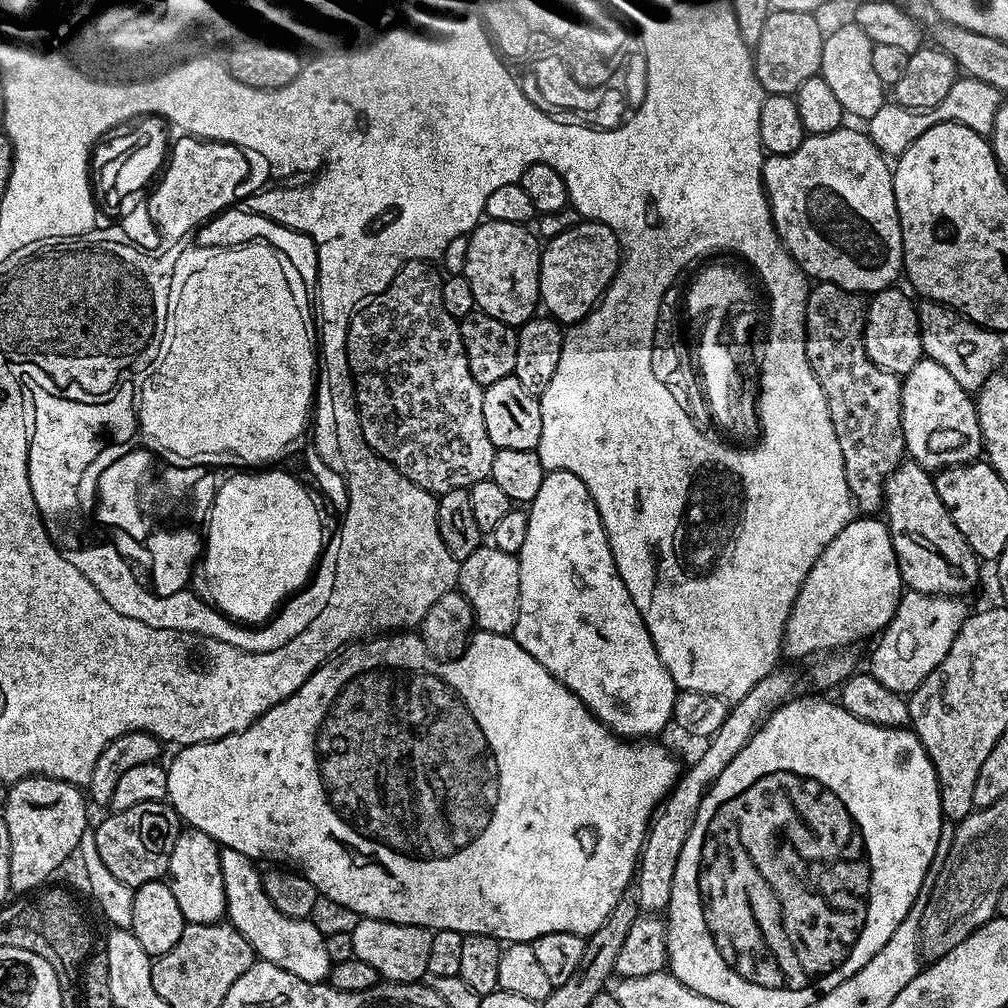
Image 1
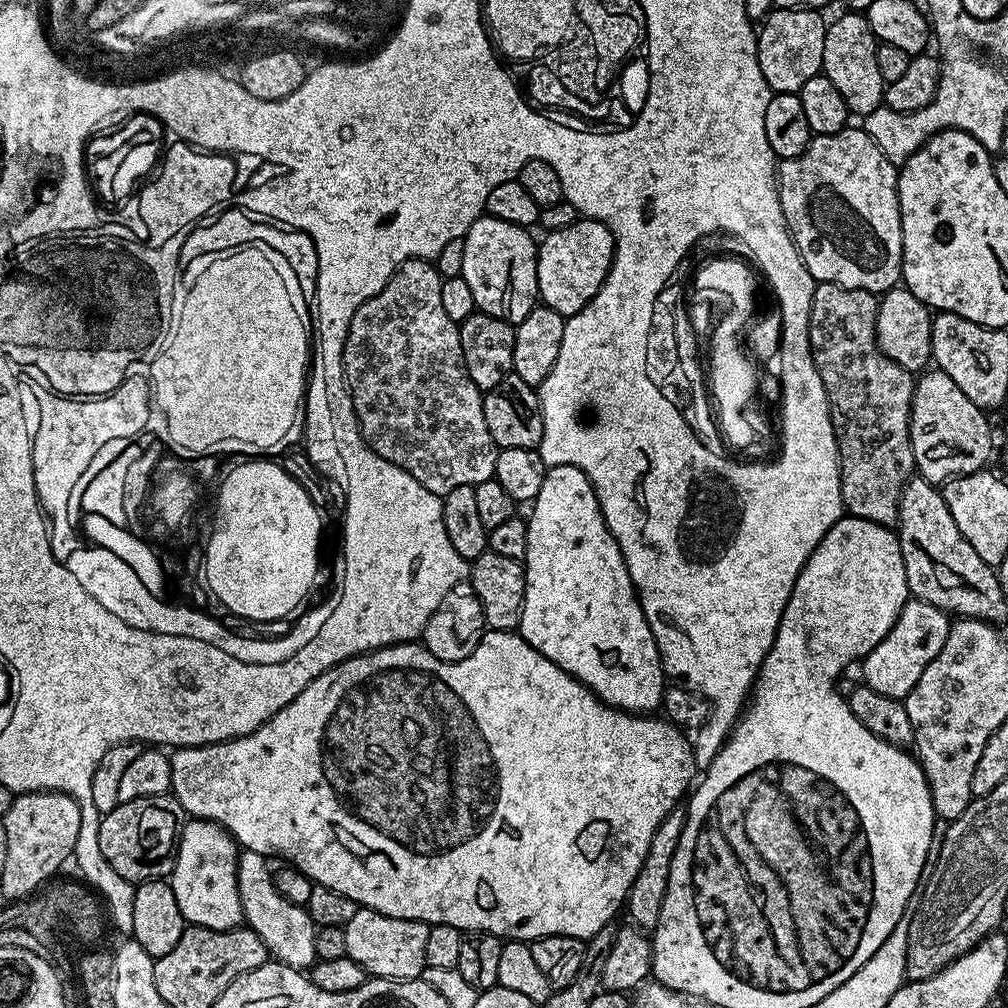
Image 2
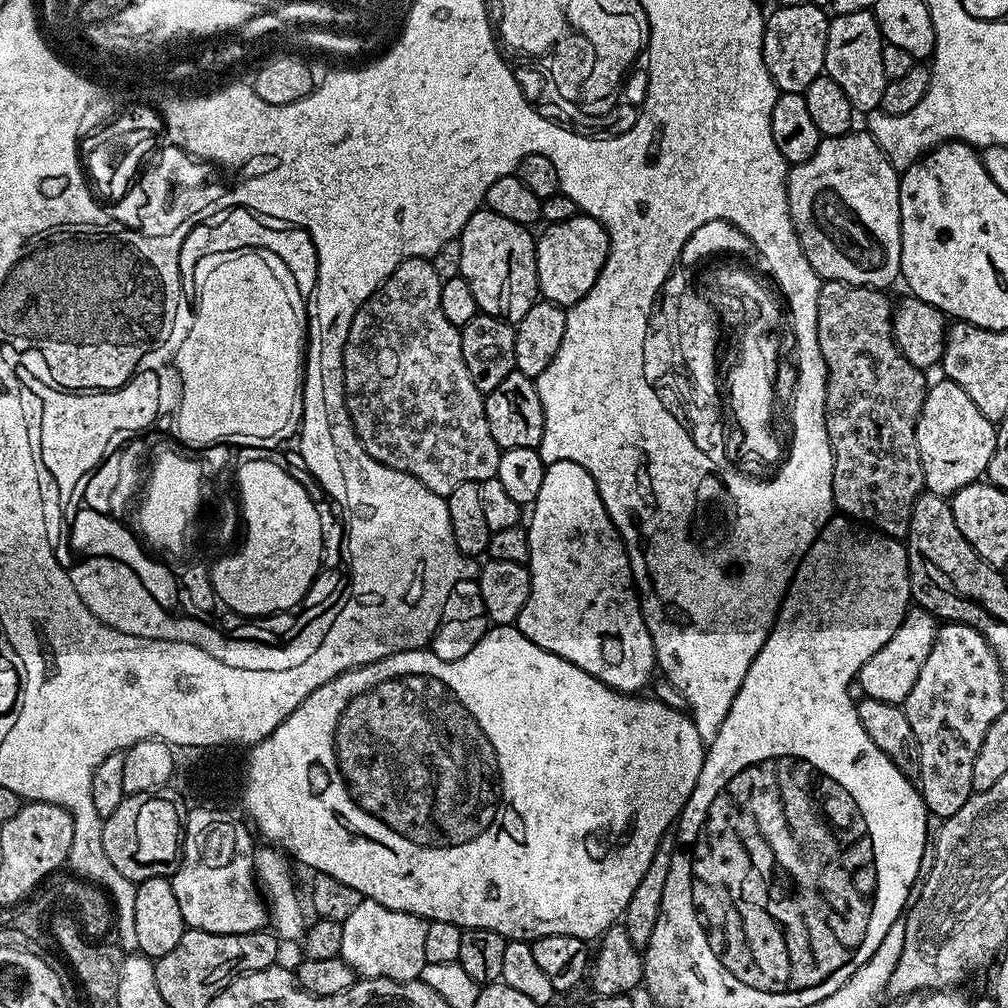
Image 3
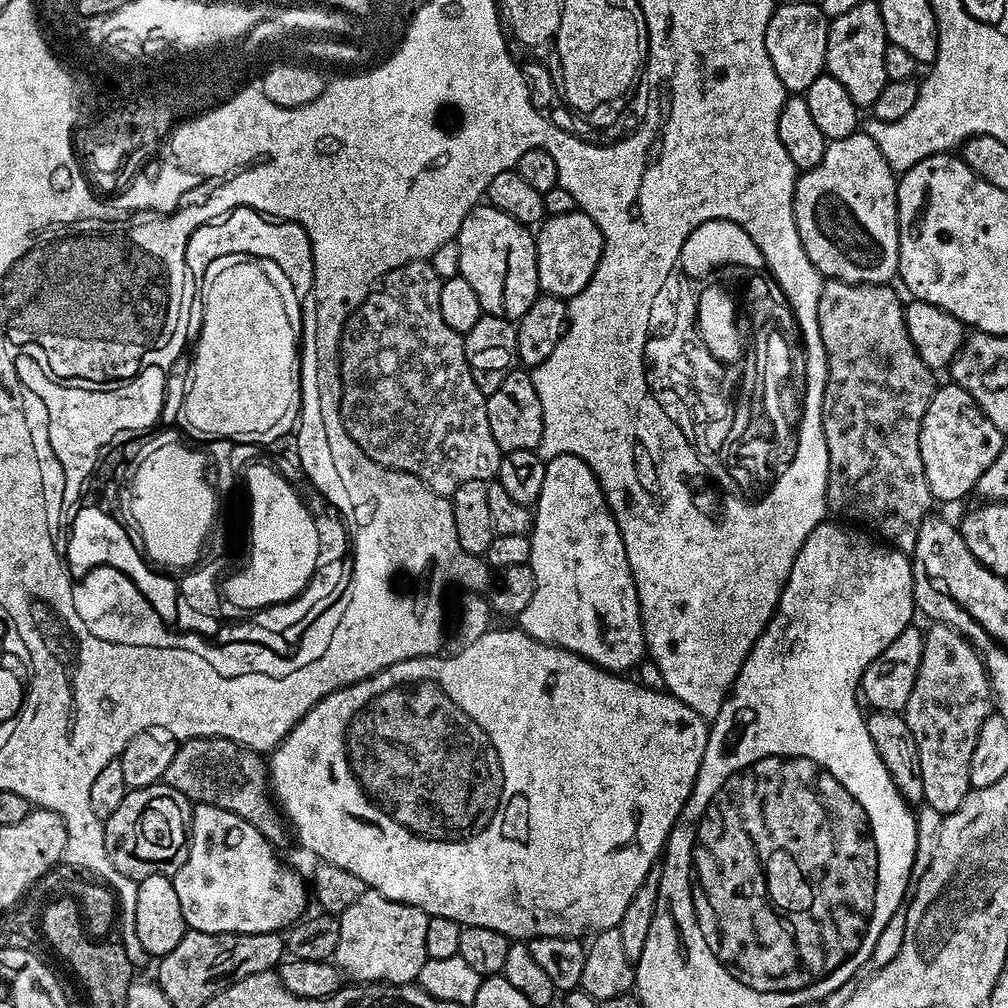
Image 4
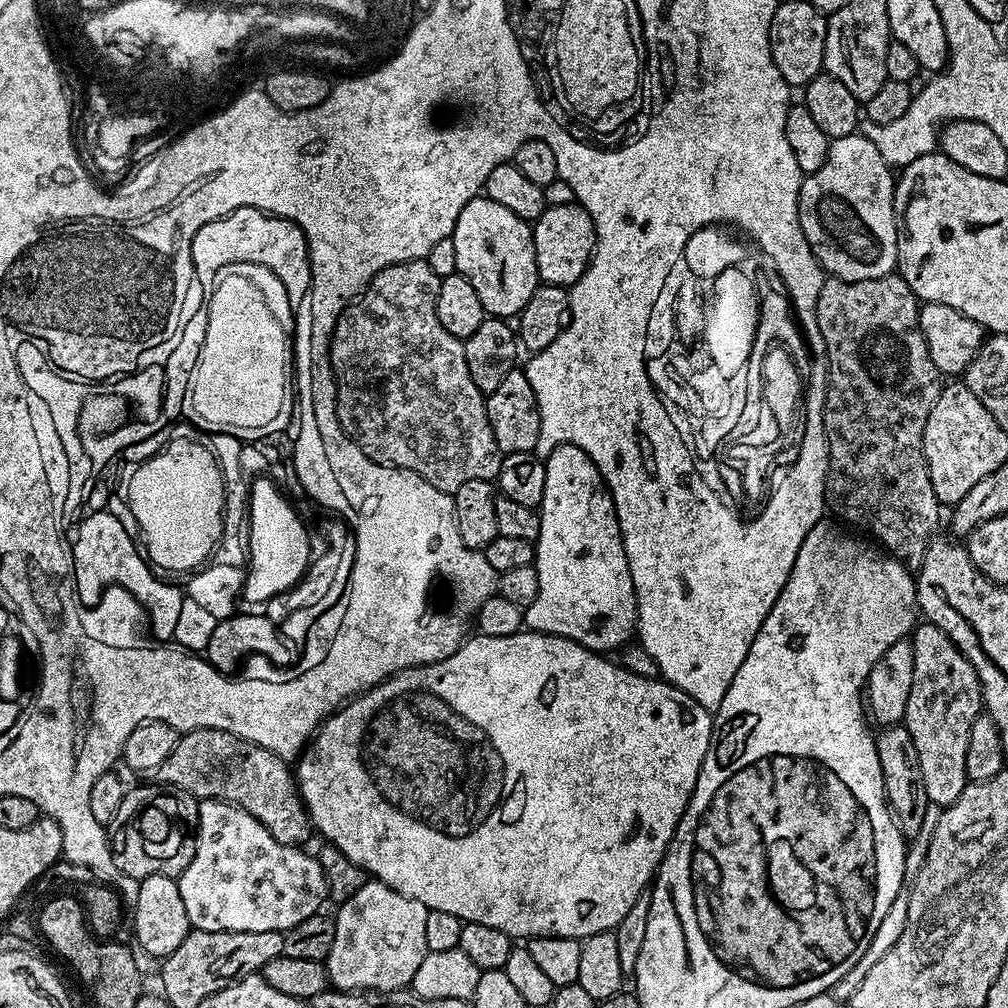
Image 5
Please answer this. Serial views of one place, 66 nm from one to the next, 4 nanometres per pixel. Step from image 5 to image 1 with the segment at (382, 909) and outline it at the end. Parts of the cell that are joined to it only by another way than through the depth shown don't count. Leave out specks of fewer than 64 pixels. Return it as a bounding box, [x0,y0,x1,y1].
[352,918,432,984]

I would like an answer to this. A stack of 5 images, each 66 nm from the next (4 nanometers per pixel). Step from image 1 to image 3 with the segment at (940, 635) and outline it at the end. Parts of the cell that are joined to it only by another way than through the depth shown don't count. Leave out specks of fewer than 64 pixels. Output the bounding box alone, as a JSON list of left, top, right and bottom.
[858,606,938,705]

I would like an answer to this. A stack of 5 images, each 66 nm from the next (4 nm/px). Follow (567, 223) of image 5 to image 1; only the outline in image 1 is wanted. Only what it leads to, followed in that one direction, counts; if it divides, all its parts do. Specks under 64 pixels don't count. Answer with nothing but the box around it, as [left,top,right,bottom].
[540,220,620,326]

